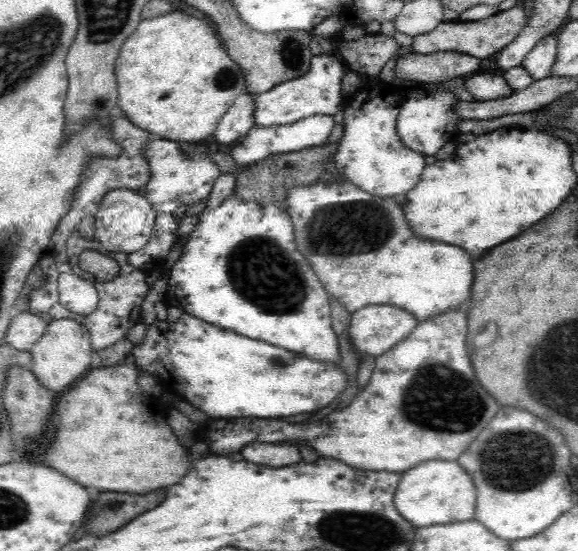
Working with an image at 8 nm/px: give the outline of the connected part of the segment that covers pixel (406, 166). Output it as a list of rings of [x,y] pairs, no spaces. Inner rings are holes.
[[[383,82],[365,84],[357,96],[345,106],[345,134],[339,140],[335,154],[335,168],[349,178],[351,184],[369,192],[371,196],[393,198],[397,194],[409,194],[421,180],[427,168],[425,154],[413,152],[397,136],[399,110],[407,100],[399,86],[387,86]]]

